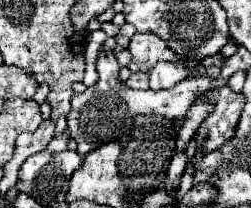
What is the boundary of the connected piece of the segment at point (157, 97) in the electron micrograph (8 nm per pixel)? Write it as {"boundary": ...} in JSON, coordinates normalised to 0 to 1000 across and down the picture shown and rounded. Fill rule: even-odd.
{"boundary":[[[398,236],[398,274],[390,274],[390,313],[382,322],[390,322],[390,361],[398,361],[390,399],[351,418],[335,447],[303,447],[287,466],[287,524],[271,543],[271,630],[279,630],[279,659],[311,688],[303,726],[327,755],[351,745],[359,726],[438,688],[438,678],[478,668],[526,611],[526,582],[550,553],[622,543],[622,553],[645,553],[645,563],[669,563],[669,572],[733,563],[749,514],[765,505],[765,466],[781,447],[797,447],[797,428],[829,428],[829,409],[845,409],[845,389],[829,389],[829,370],[789,361],[789,370],[717,389],[701,418],[685,418],[669,438],[510,428],[470,380],[478,313],[470,313],[454,255],[446,245],[414,255],[406,236]]]}

